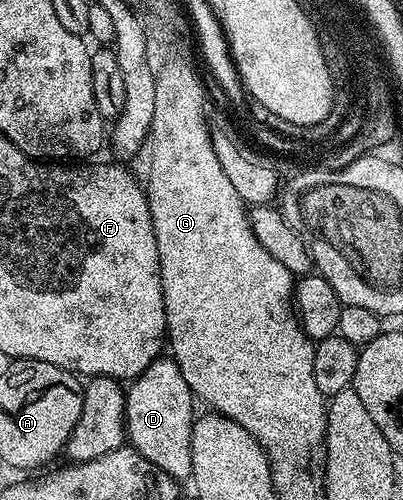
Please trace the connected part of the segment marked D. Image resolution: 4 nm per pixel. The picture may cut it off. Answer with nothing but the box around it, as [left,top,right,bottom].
[124,355,194,483]

